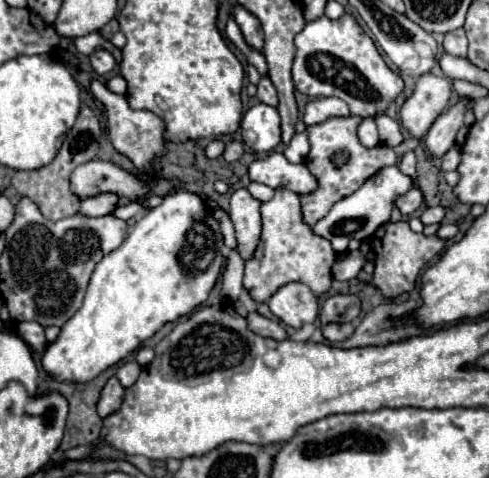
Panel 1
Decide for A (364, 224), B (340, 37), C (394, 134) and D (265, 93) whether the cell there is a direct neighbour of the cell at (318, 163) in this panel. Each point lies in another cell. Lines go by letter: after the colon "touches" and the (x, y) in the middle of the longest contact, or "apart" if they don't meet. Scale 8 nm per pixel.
A: touches (352, 193)
B: touches (356, 115)
C: touches (386, 145)
D: apart

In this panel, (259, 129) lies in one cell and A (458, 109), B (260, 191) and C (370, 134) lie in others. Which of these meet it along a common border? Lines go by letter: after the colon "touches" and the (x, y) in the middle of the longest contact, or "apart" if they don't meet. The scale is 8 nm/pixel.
A: apart
B: apart
C: apart

